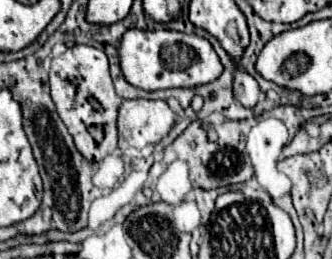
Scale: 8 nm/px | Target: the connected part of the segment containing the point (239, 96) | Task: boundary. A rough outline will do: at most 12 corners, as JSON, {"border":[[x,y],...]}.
{"border":[[245,71],[233,79],[233,97],[255,107],[261,89]]}

